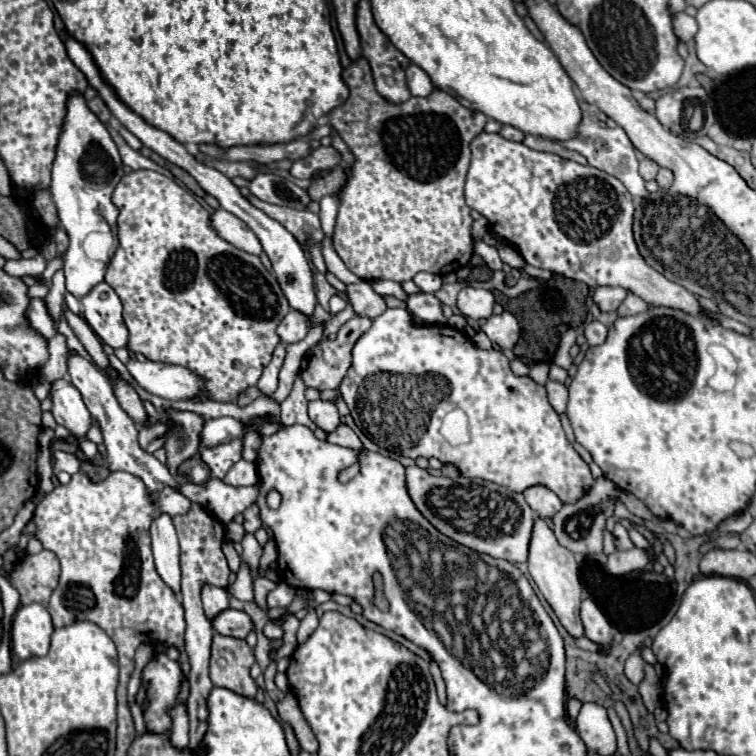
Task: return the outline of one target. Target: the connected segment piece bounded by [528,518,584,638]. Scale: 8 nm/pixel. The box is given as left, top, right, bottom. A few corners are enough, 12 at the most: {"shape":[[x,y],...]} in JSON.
{"shape":[[534,518],[528,572],[574,638],[582,636],[574,554]]}

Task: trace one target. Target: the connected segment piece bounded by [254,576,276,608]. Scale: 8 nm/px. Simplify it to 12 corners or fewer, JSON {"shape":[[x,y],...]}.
{"shape":[[264,576],[254,580],[256,604],[266,608],[266,596],[276,584]]}

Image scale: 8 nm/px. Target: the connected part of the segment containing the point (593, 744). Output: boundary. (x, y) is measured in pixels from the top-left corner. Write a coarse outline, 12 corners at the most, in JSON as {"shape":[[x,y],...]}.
{"shape":[[584,702],[574,724],[588,750],[614,754],[606,708]]}

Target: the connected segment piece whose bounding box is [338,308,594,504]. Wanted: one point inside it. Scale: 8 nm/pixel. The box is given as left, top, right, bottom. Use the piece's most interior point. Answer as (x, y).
(404, 377)

